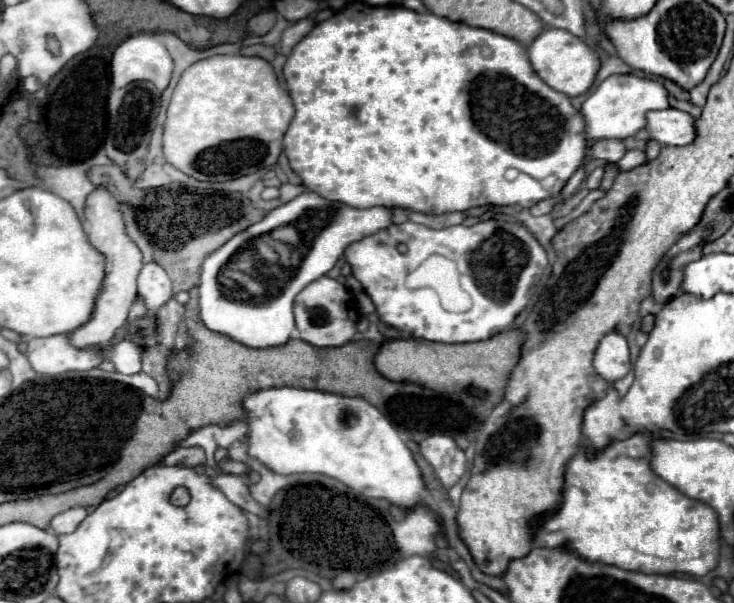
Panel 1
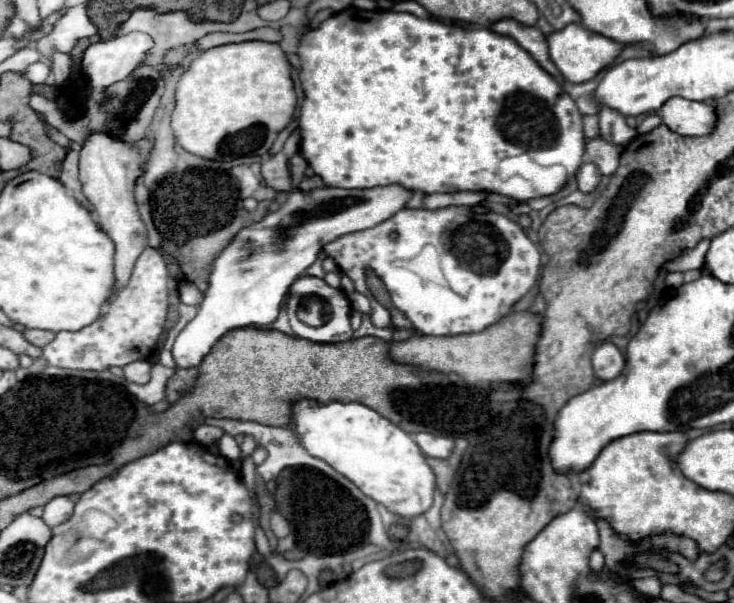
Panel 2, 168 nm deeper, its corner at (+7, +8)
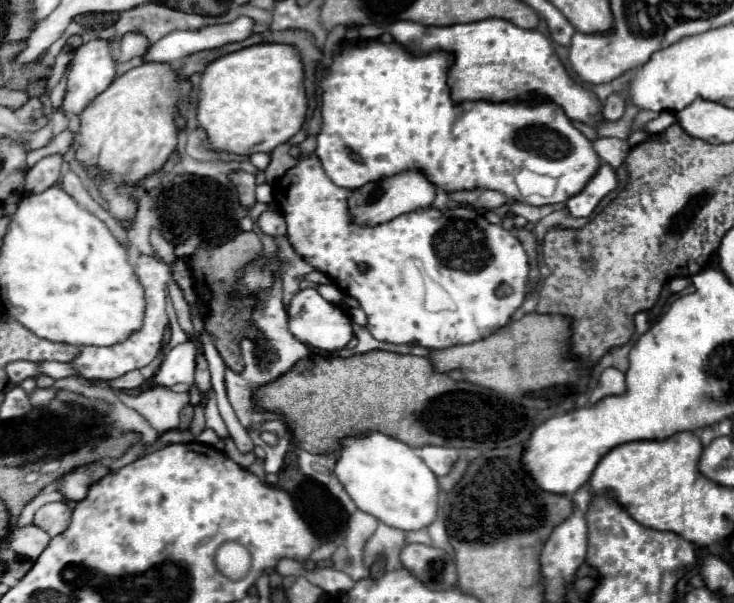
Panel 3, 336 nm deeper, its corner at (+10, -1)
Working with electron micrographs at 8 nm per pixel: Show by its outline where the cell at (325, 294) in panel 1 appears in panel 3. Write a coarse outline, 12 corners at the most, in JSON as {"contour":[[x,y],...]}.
{"contour":[[316,289],[288,307],[290,333],[320,351],[354,337],[352,319]]}

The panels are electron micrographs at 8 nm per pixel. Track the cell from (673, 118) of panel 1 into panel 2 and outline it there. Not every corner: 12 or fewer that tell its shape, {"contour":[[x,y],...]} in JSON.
{"contour":[[669,98],[655,114],[681,136],[715,128],[713,106]]}

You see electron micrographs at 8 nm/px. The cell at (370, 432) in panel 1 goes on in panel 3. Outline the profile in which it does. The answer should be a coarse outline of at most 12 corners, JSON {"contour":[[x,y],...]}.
{"contour":[[346,437],[334,473],[358,509],[402,531],[440,491],[416,449]]}

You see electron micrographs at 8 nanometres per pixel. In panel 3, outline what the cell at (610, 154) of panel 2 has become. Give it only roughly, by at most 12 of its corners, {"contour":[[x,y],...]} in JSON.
{"contour":[[596,139],[602,163],[618,169],[630,151],[624,139]]}

